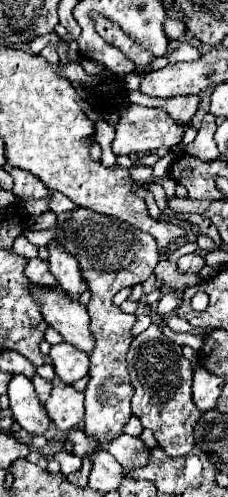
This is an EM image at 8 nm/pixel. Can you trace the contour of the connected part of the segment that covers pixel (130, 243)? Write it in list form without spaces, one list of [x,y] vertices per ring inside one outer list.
[[[75,207],[71,211],[69,221],[55,223],[53,229],[47,231],[25,231],[25,237],[29,243],[37,247],[47,247],[51,241],[57,241],[69,251],[77,261],[83,279],[89,285],[91,301],[87,305],[89,317],[91,317],[91,329],[95,335],[95,351],[91,353],[91,381],[85,387],[85,427],[83,431],[97,439],[99,443],[113,441],[121,435],[121,429],[131,419],[131,397],[133,397],[133,385],[127,373],[127,351],[131,345],[131,327],[135,323],[136,316],[123,313],[115,303],[113,295],[123,289],[131,287],[135,283],[143,283],[159,263],[159,251],[157,243],[151,235],[135,229],[129,223],[123,223],[119,219],[95,213],[91,209]]]

